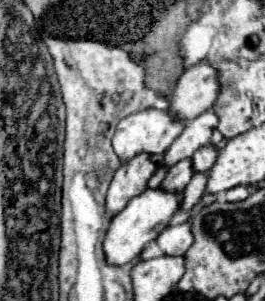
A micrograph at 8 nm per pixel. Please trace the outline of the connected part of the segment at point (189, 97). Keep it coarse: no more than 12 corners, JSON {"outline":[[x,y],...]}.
{"outline":[[200,61],[182,73],[168,109],[188,121],[212,109],[220,75]]}

